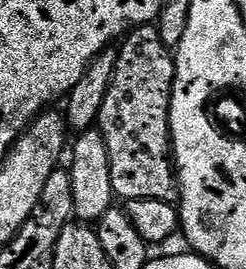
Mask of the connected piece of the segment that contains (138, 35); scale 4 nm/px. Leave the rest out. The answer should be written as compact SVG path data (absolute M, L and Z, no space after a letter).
M156 25L133 26L130 31L117 50L115 76L97 117L97 126L111 160L113 192L118 199L125 198L129 202L163 200L176 203L179 191L169 137L169 109L177 75L175 54L163 44Z

